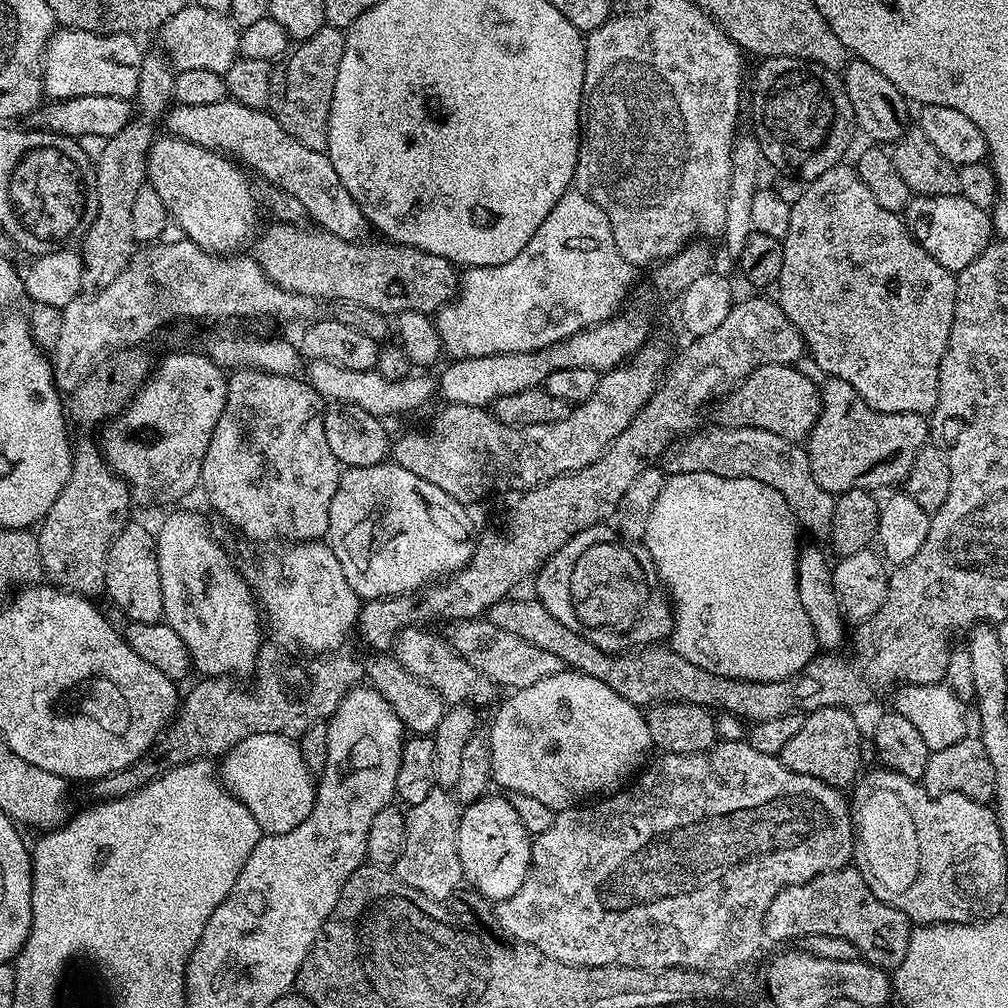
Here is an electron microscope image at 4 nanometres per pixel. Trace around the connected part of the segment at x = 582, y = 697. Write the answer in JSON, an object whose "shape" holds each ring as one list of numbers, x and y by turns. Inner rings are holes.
{"shape":[[565,670,558,674,550,674,550,678,542,678,542,682,534,682,534,686,515,689,509,696,512,697,497,710,496,717,492,720,492,736,490,735,492,778,497,785,501,784,504,790,508,792,530,794,530,798,538,798,544,805,557,810,571,808,587,801,589,798,596,798,601,794,608,794,613,790,619,789,629,779,627,776,632,771,635,773,649,759,648,751,653,751,654,745,650,738,647,715,637,705,626,702,626,698,622,698,622,694,614,694,614,690,610,690,610,686,606,686,606,682,598,682,598,678,590,678,590,674,582,674,575,670]]}

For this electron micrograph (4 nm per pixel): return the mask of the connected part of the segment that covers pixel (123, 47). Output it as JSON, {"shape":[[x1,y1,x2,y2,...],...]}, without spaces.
{"shape":[[57,27,48,40,48,48,44,51,44,91,51,99,69,100,70,98,86,98,94,94,106,94,123,100,135,97,138,90,139,74,145,53,135,35,127,32,99,36,77,28]]}

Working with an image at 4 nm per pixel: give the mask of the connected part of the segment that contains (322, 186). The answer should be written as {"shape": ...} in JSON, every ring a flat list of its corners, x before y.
{"shape":[[231,98,209,105,177,103,167,110,167,131,179,140,211,148,237,161,242,160,258,172,263,181,286,190,286,194,294,194,294,198,298,198,298,202,302,202,308,211,308,220,315,227,343,240,363,241,367,237,364,235,370,232,369,222,362,214,358,202,350,198,350,190,342,186,342,178,338,178,338,170,334,170,330,158,325,153,310,150,302,146,302,142,290,138,290,134,282,130,279,119,270,113,271,111,262,108,242,106,242,102]]}

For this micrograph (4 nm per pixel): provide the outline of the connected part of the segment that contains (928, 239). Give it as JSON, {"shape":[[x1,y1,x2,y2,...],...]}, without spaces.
{"shape":[[913,195,902,213,902,219,922,250,926,250,930,258,942,262,942,266,954,274,970,266,970,262,974,262,974,258,978,258,978,254,982,254,984,247,994,239,991,215,985,209,974,206,974,202,966,202,962,195]]}

